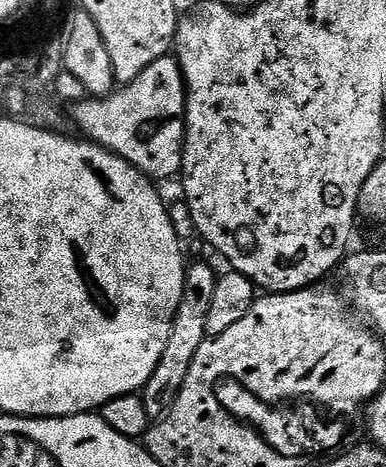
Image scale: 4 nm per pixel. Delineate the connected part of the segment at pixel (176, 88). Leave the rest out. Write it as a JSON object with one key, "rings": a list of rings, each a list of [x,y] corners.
{"rings":[[[172,54],[151,61],[135,81],[118,86],[110,95],[86,97],[72,104],[71,121],[86,140],[114,151],[150,179],[178,178],[185,148],[185,77],[181,64]]]}

